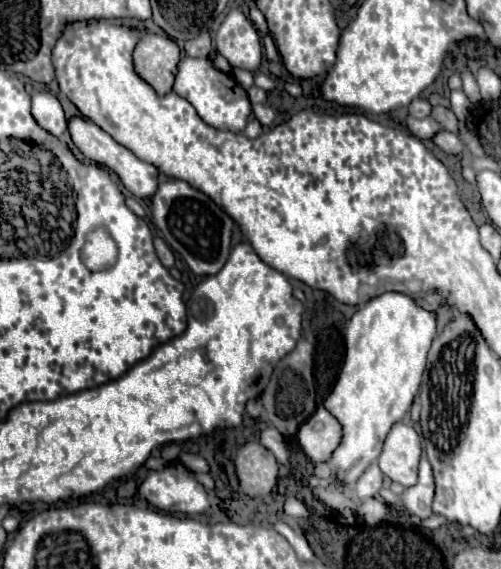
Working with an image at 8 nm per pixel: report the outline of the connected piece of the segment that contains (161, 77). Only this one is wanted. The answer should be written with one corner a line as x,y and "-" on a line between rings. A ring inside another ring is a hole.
146,33
134,49
136,73
148,81
158,95
172,91
176,67
180,63
180,47
166,35

